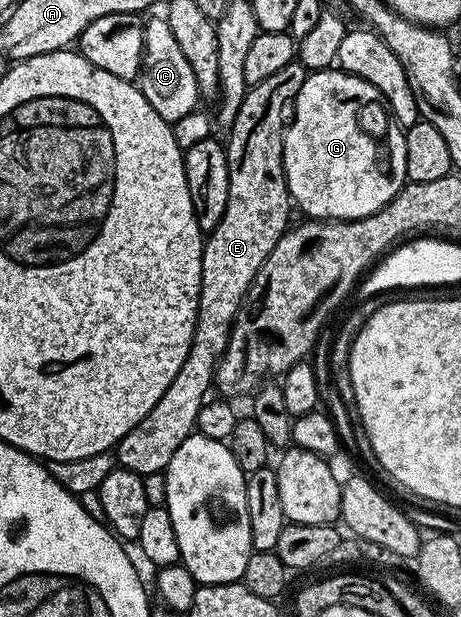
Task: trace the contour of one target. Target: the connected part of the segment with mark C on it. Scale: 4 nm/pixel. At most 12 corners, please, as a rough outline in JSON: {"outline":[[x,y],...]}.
{"outline":[[146,17],[139,89],[172,124],[203,95],[168,20]]}

